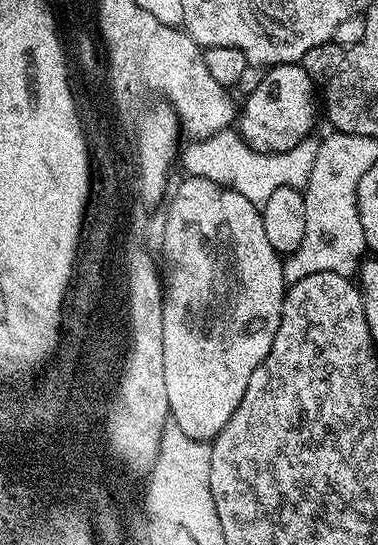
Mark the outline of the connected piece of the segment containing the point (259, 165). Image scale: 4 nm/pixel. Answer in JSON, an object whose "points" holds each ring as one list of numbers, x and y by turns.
{"points":[[228,126,204,140,192,139,191,145,181,152,181,164,192,176,204,176,226,188,237,190,237,194,249,198,249,202,262,206,273,190,281,187,304,189,313,174,313,162,317,159,319,140,302,140,293,150,284,152,258,152,245,143,234,127]]}

